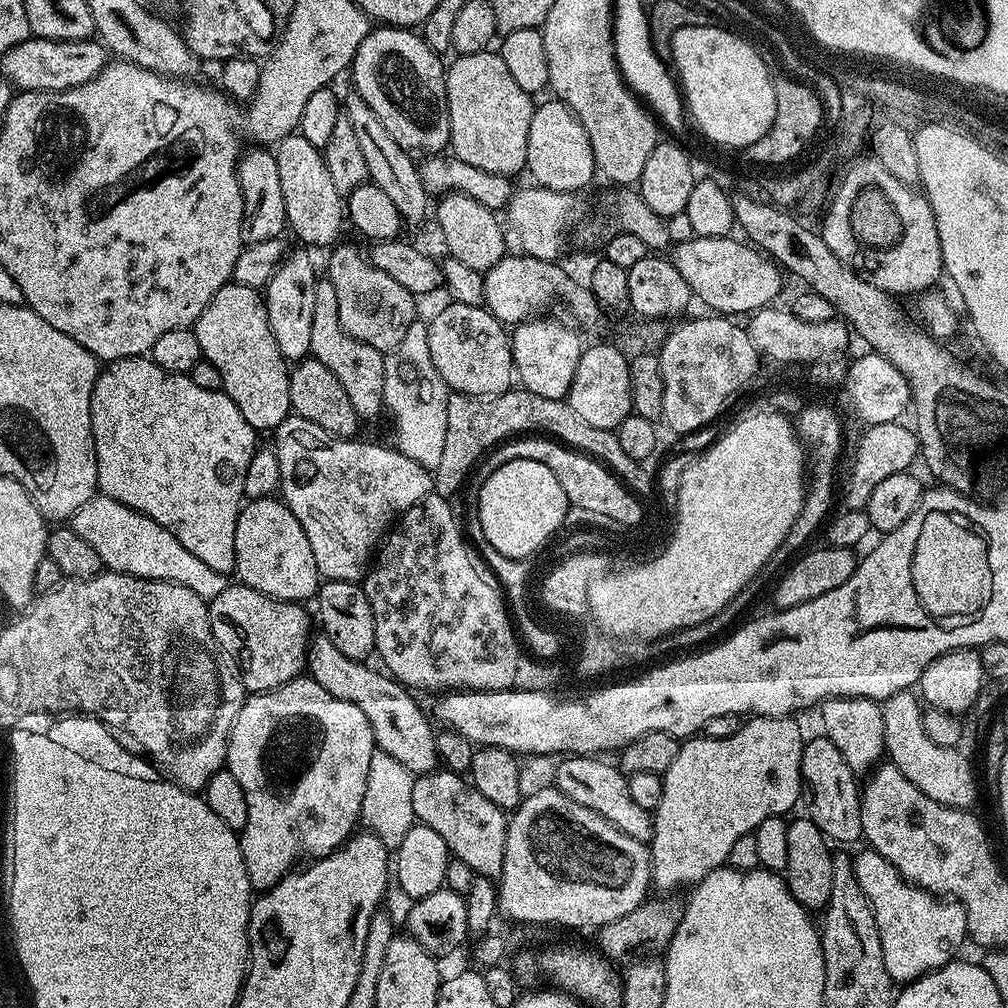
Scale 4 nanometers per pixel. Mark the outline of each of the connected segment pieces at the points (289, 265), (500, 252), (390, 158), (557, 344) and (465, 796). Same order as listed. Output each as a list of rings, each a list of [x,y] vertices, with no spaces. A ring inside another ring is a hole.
[[[289,251],[280,264],[280,269],[270,278],[263,289],[266,318],[270,322],[270,334],[274,334],[274,342],[278,342],[278,350],[289,362],[309,359],[312,347],[310,337],[314,323],[314,290],[318,273],[312,269],[309,253]]]
[[[449,192],[437,200],[440,201],[437,204],[435,201],[434,216],[436,212],[436,224],[440,227],[440,236],[444,239],[445,246],[448,247],[447,255],[458,258],[458,262],[462,262],[462,266],[470,266],[470,270],[478,270],[481,274],[488,272],[490,266],[497,264],[506,254],[506,228],[501,217],[482,206],[482,202],[461,192]]]
[[[348,90],[342,96],[342,112],[350,118],[350,127],[353,128],[354,134],[358,137],[358,143],[362,149],[362,155],[366,157],[366,170],[371,183],[378,186],[378,190],[382,190],[382,194],[386,194],[386,198],[390,198],[390,202],[394,202],[395,209],[398,210],[401,221],[405,225],[420,224],[424,220],[424,215],[430,212],[430,194],[424,188],[424,183],[420,177],[420,169],[417,161],[406,150],[402,150],[402,146],[398,146],[398,142],[394,142],[394,138],[390,135],[390,130],[386,130],[386,126],[382,126],[381,120],[374,114],[374,110],[370,110],[370,106],[366,106],[366,102],[354,90]]]
[[[548,318],[521,320],[511,329],[514,376],[519,387],[530,394],[539,394],[541,398],[550,398],[551,400],[563,400],[570,390],[570,382],[574,382],[574,370],[578,370],[578,358],[582,351],[582,343],[580,344],[579,334],[575,332],[577,329],[571,323],[568,323],[568,325],[563,324],[560,320],[544,319]]]
[[[437,770],[417,775],[414,779],[414,795],[410,797],[410,802],[414,806],[416,820],[438,833],[455,859],[466,862],[466,866],[470,866],[470,870],[474,870],[477,876],[496,878],[501,875],[506,854],[509,817],[505,809],[494,806],[490,798],[482,798],[482,794],[478,794],[478,790],[472,787],[461,773]]]

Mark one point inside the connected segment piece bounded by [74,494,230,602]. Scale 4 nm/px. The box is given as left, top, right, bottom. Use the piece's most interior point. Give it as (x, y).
(127, 541)

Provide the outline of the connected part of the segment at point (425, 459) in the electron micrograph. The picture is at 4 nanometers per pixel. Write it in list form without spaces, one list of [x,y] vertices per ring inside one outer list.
[[[413,322],[410,330],[406,330],[402,337],[402,342],[398,342],[398,346],[384,357],[384,406],[387,415],[392,415],[396,449],[429,470],[434,470],[438,462],[442,462],[442,446],[446,446],[449,395],[448,385],[430,358],[428,325]]]

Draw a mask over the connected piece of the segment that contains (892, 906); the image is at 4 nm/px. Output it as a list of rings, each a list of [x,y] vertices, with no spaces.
[[[871,850],[855,853],[852,869],[858,878],[858,886],[872,903],[874,922],[878,926],[878,938],[882,942],[882,962],[886,962],[886,974],[894,982],[911,982],[927,972],[946,966],[957,959],[964,940],[969,939],[966,910],[952,898],[937,898],[931,892],[905,880],[882,854]]]

